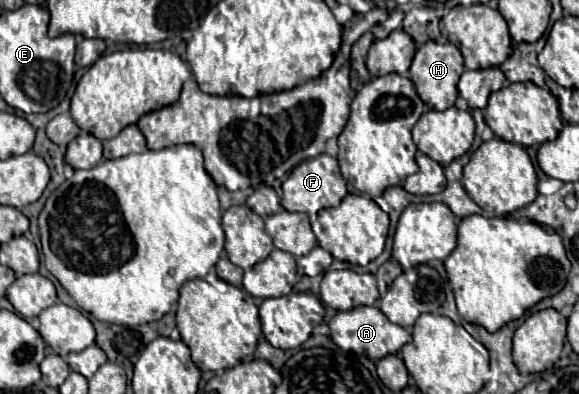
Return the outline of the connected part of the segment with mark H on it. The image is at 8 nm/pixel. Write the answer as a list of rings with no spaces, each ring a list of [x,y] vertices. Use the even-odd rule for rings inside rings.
[[[425,42],[413,58],[413,64],[409,68],[409,76],[411,82],[417,88],[419,98],[431,106],[433,110],[447,110],[449,106],[455,104],[457,100],[457,82],[459,76],[463,74],[465,66],[463,66],[463,56],[457,50],[457,46],[453,46],[451,42],[447,44],[437,44],[437,42]]]

